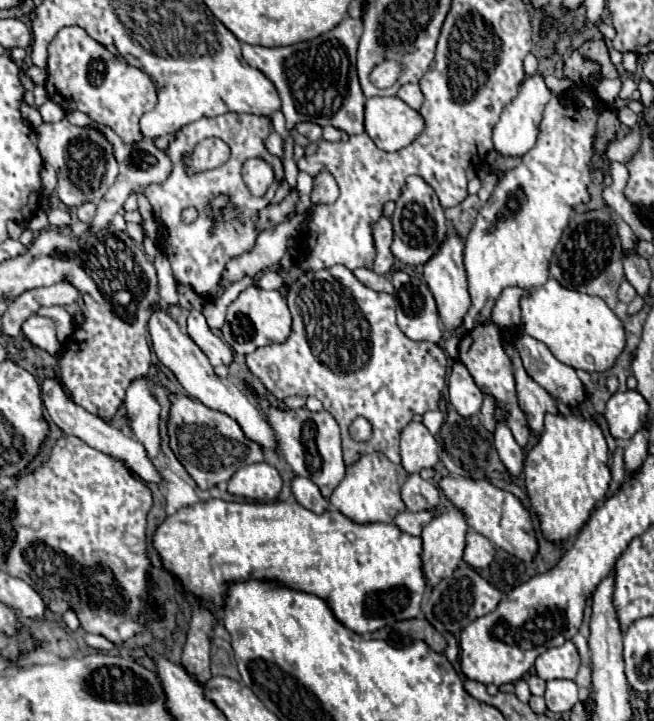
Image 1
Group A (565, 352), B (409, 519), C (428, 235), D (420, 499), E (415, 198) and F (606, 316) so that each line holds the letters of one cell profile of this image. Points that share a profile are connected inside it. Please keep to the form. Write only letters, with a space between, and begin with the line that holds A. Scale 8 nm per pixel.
A F
B
C E
D

